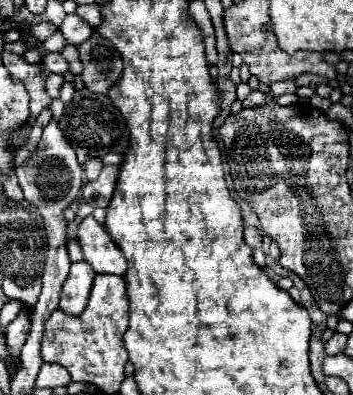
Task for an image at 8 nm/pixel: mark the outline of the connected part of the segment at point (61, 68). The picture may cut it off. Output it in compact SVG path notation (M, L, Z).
M47 53L43 57L43 67L49 69L51 73L57 73L57 75L65 75L69 71L69 63L63 59L61 53Z

